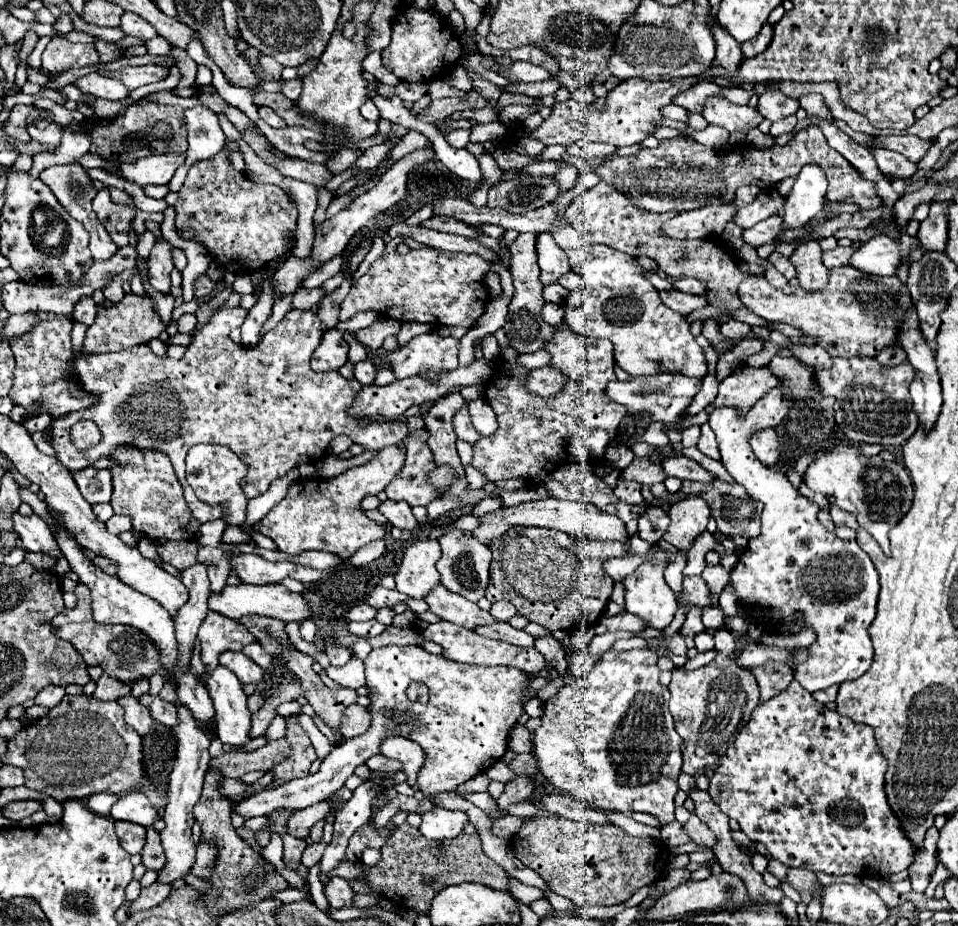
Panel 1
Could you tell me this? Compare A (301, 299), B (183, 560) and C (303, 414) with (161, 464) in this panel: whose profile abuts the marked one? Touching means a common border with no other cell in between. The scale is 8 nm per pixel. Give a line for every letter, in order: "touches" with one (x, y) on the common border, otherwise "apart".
A: apart
B: touches (175, 541)
C: touches (173, 469)

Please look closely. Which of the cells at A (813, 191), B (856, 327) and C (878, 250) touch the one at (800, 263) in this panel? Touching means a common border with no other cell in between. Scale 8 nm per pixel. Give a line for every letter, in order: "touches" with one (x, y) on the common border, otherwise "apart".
A: apart
B: touches (818, 290)
C: apart

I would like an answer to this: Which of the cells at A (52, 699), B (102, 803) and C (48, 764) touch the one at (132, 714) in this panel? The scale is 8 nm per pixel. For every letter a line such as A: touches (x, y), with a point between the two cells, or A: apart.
A: apart
B: apart
C: touches (126, 721)

